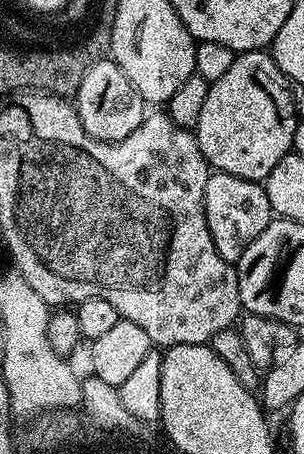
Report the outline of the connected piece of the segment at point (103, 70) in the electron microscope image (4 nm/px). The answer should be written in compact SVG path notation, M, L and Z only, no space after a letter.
M108 57L100 58L98 62L91 64L91 68L87 68L83 84L79 84L75 95L75 105L85 131L100 142L118 142L131 136L131 132L135 132L135 128L143 124L147 113L145 99L139 96L131 80L127 80L116 62Z

